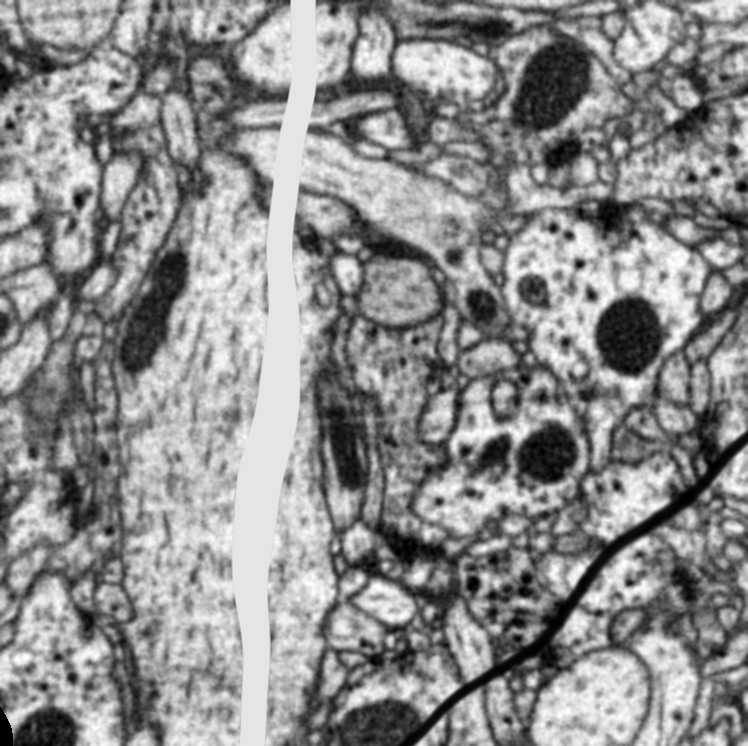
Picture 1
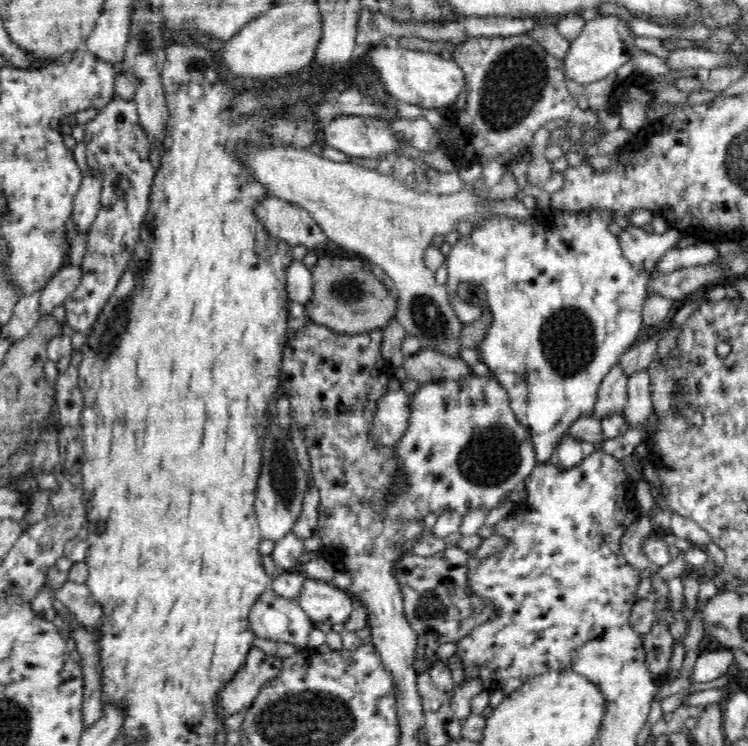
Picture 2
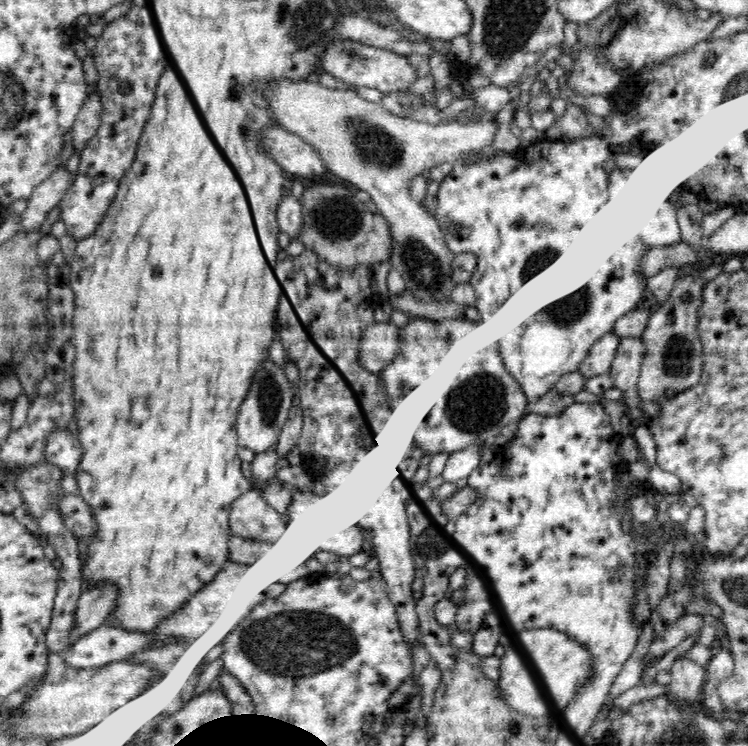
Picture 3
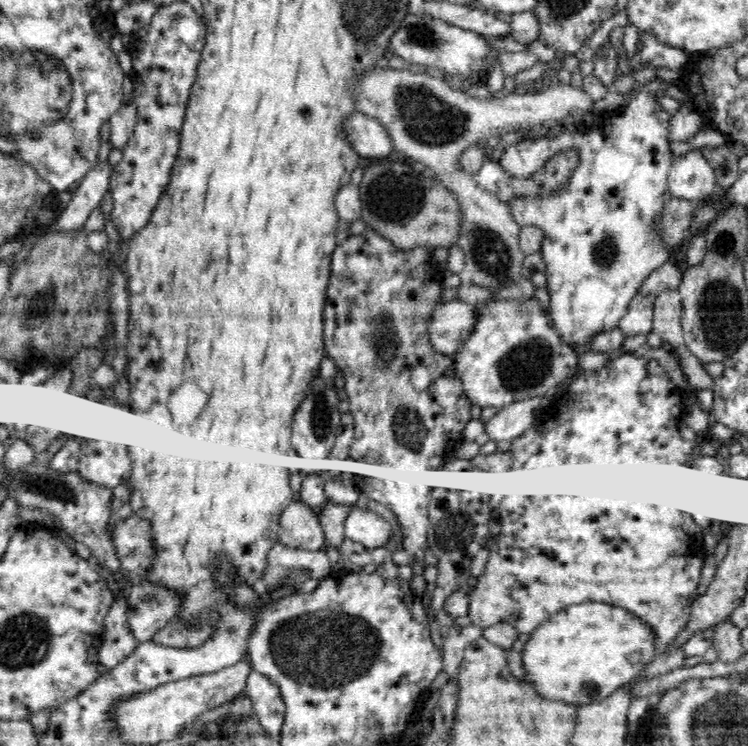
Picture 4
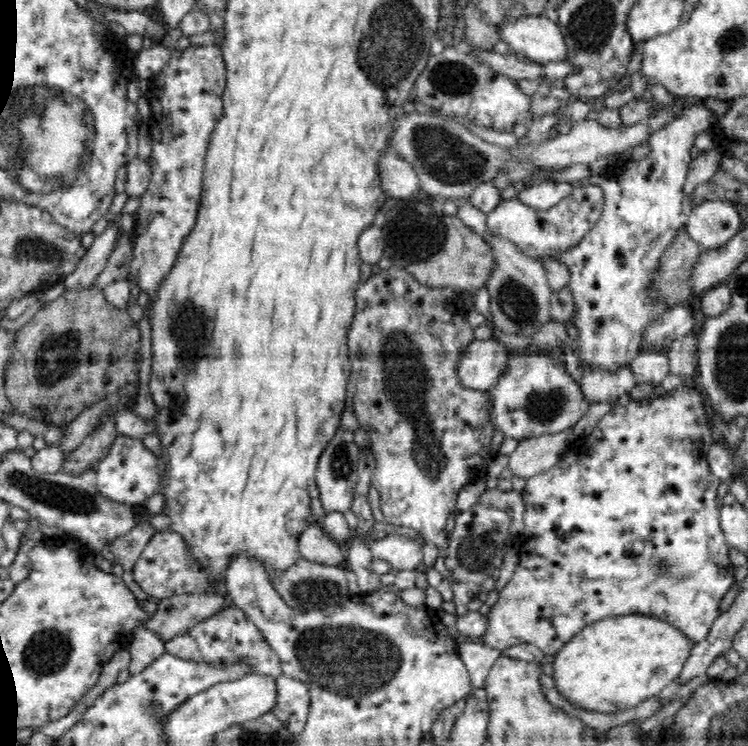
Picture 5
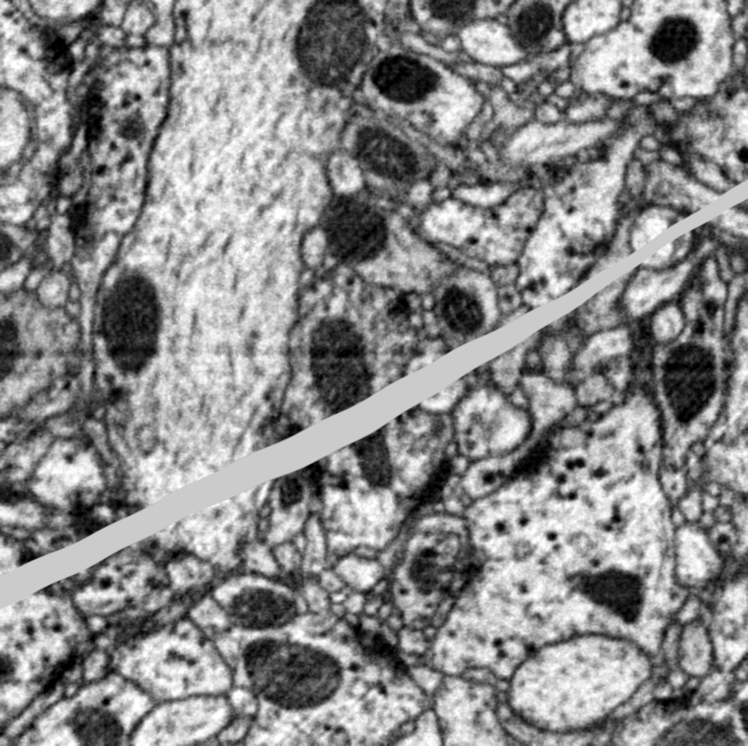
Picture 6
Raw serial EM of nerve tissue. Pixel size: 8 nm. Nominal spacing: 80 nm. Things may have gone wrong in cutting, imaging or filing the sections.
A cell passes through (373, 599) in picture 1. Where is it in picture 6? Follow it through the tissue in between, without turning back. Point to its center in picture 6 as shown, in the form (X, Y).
(362, 574)

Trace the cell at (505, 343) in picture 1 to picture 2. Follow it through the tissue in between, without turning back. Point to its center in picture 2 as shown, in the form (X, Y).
(427, 366)

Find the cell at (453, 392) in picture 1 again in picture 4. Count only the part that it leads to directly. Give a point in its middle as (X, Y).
(453, 323)

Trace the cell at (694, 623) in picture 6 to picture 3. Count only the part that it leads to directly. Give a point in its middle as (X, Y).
(687, 678)

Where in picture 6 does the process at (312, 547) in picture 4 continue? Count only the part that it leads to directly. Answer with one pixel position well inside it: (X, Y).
(259, 559)

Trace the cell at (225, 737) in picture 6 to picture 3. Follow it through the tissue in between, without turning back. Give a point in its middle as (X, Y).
(243, 709)

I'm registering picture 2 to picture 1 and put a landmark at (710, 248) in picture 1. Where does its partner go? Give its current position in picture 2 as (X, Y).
(653, 254)

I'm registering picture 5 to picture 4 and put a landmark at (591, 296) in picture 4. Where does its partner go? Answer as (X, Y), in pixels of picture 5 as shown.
(612, 335)

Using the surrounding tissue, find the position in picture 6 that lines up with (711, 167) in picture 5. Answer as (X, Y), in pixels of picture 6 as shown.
(653, 169)

